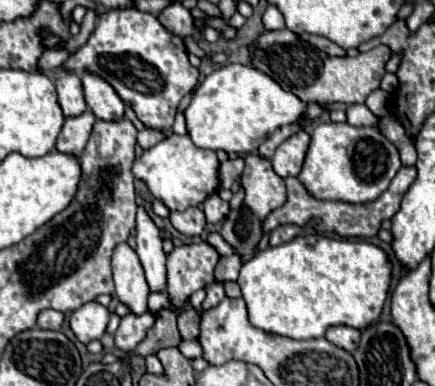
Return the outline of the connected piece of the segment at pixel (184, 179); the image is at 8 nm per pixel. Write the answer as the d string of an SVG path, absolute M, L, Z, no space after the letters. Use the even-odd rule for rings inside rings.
M170 135L170 139L146 149L142 157L134 161L132 173L136 179L146 183L152 197L162 201L168 211L186 211L188 207L198 207L206 197L220 189L220 161L216 151L196 147L190 137Z

